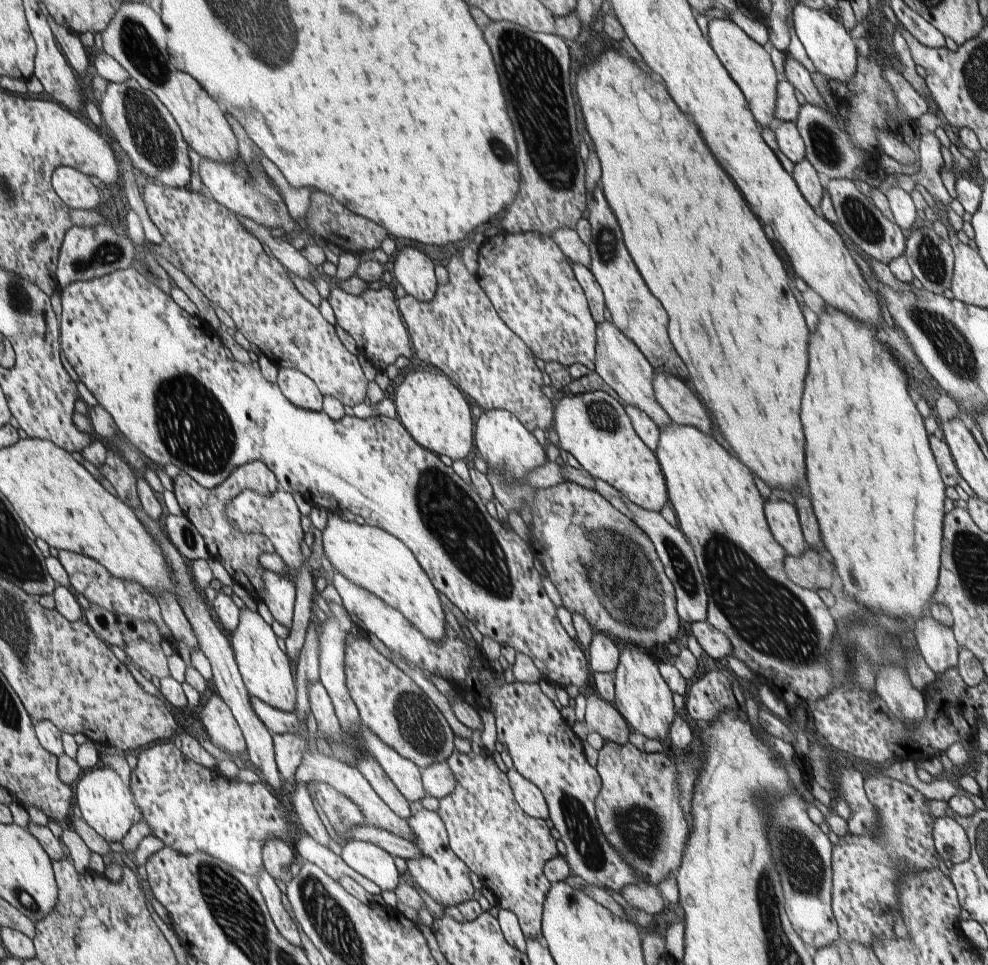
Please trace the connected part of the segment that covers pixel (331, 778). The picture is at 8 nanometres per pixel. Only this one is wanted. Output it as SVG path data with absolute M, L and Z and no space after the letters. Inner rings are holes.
M307 750L303 754L303 761L296 772L294 773L294 783L307 785L310 781L318 783L327 783L334 787L338 792L341 792L348 800L354 801L354 804L363 812L365 822L385 831L391 832L400 838L413 842L413 834L408 823L403 818L400 818L379 796L374 792L370 783L361 775L361 772L338 758L328 757L320 752L312 754Z

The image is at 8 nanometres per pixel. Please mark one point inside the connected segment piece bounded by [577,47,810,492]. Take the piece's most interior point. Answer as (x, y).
(733, 318)

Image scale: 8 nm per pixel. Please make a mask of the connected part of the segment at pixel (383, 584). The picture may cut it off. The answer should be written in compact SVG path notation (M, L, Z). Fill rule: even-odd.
M340 513L327 514L327 524L322 531L323 553L328 562L351 583L381 597L386 604L398 609L416 625L431 642L439 643L446 632L447 622L438 598L437 587L432 586L428 573L421 567L416 554L398 537L385 529L344 521Z

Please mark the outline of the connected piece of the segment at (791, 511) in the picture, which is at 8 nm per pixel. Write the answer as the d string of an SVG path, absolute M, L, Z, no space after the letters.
M782 499L766 501L769 527L788 555L800 556L807 549L797 508Z

